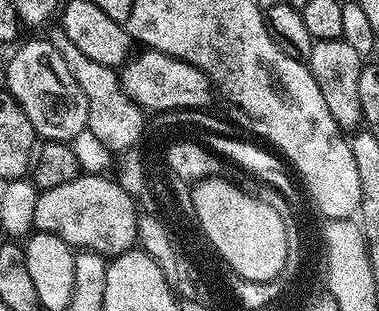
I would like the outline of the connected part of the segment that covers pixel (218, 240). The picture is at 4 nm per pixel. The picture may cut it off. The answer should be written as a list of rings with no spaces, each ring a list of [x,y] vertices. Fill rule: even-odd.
[[[204,179],[192,184],[192,199],[195,213],[203,233],[209,238],[211,246],[218,246],[225,252],[223,262],[236,274],[260,285],[272,284],[284,272],[288,255],[287,223],[269,203],[240,191],[236,183],[228,183],[225,179]]]

